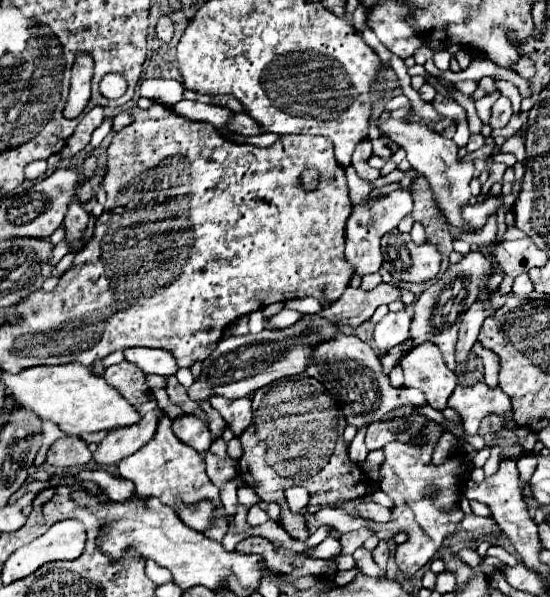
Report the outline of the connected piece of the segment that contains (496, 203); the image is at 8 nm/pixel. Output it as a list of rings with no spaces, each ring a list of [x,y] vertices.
[[[488,197],[484,199],[482,203],[476,203],[476,205],[466,205],[462,209],[462,217],[466,219],[466,223],[474,225],[476,231],[480,231],[488,219],[488,215],[492,211],[496,211],[498,207],[502,205],[502,197]]]

